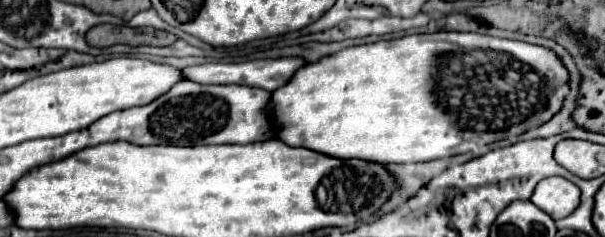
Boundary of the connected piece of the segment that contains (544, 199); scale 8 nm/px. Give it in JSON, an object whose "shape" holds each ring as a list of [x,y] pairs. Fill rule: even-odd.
{"shape":[[[551,176],[535,186],[531,200],[553,220],[559,220],[579,206],[579,188],[561,176]]]}

